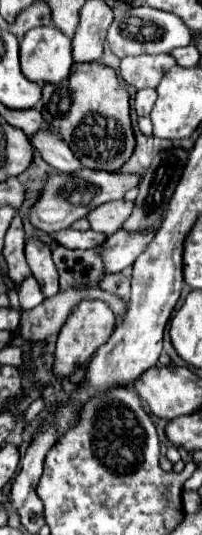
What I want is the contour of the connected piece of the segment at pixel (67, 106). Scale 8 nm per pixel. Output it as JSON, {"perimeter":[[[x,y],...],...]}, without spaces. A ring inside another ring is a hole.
{"perimeter":[[[74,63],[64,81],[42,87],[42,117],[60,133],[84,167],[118,171],[134,151],[128,101],[130,95],[120,85],[112,67],[102,63]]]}

